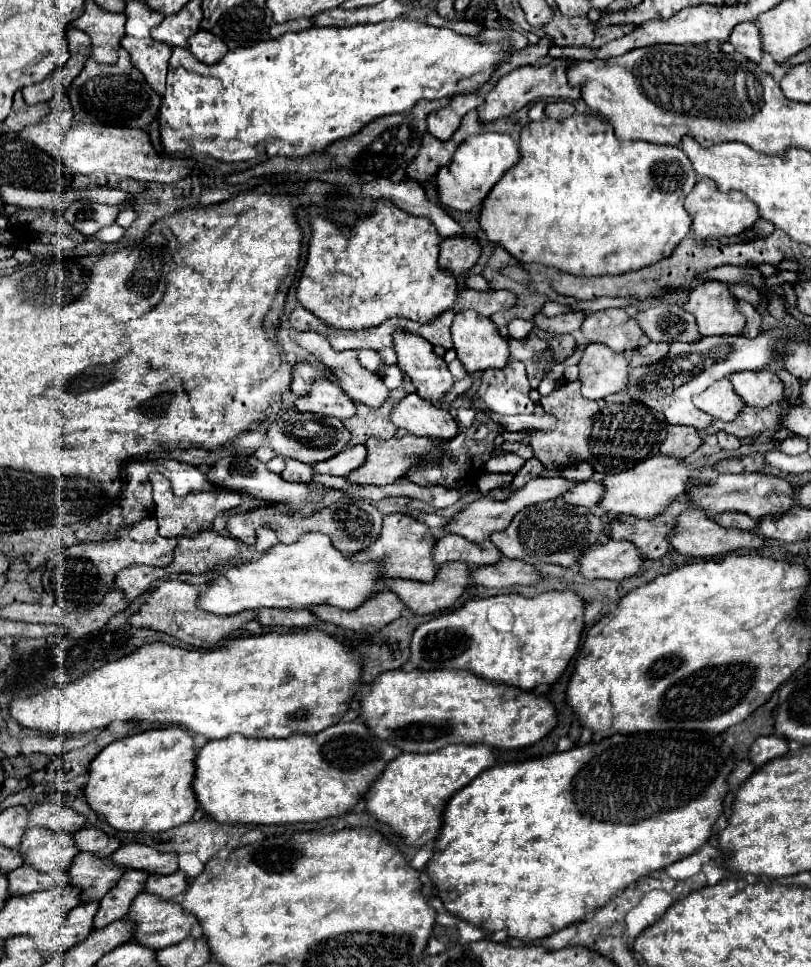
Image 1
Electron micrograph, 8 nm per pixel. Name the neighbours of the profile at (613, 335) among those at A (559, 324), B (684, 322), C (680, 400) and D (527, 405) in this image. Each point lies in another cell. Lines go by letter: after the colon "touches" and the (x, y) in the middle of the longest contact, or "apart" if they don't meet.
A: touches (582, 323)
B: touches (642, 329)
C: apart
D: apart

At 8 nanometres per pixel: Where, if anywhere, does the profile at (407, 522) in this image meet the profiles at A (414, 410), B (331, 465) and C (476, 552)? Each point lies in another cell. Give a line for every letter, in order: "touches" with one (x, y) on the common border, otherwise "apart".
A: apart
B: apart
C: touches (432, 554)

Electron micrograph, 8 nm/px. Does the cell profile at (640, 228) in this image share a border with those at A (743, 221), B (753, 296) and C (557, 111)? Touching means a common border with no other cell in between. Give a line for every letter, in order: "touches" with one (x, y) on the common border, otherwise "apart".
A: touches (686, 210)
B: apart
C: touches (560, 119)

